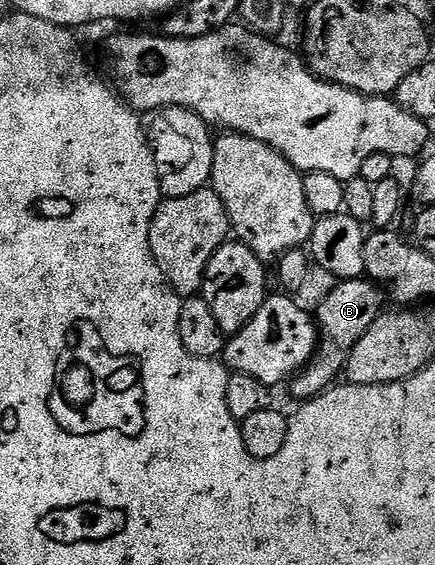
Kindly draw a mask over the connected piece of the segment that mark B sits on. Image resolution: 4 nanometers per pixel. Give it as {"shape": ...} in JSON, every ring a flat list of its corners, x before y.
{"shape":[[364,277,352,278,349,281,338,281,337,286,330,292,315,311,315,321,318,326,318,335,320,342,318,343,317,352,313,355,309,365,300,371,291,381,291,392,297,397,297,400,308,400,316,397,320,393,324,393,344,371,345,362,348,358,348,352,360,340,363,332,374,323,374,320,384,311,382,289,372,281,366,280]]}

